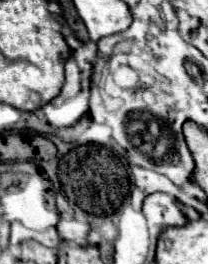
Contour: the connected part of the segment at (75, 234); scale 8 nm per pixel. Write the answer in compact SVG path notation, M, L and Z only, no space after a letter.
M61 219L61 223L57 223L57 231L67 241L87 245L87 229L75 219Z

